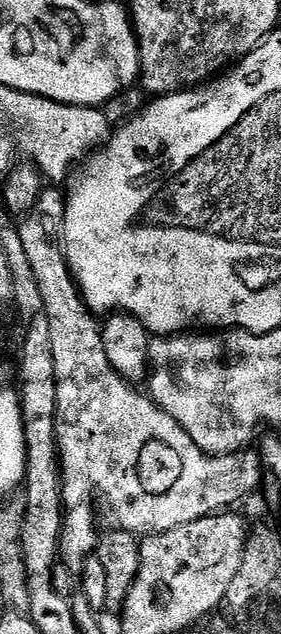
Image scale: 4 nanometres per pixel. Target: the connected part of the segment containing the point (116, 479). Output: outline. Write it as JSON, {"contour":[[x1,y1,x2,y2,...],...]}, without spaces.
{"contour":[[24,217,18,228,25,256,29,256,29,264,33,264,33,274,41,288,43,311,49,316,53,364,59,384,59,461,63,464,64,479,75,477,88,482,98,501,107,505,114,525,136,536,169,532,208,518,210,514,222,514,238,507,235,505,245,501,264,481,262,457,252,452,208,456,169,412,160,410,144,391,142,394,135,390,139,388,115,371,105,352,100,319,92,314,79,293,66,253,52,244,46,220,35,217]]}

